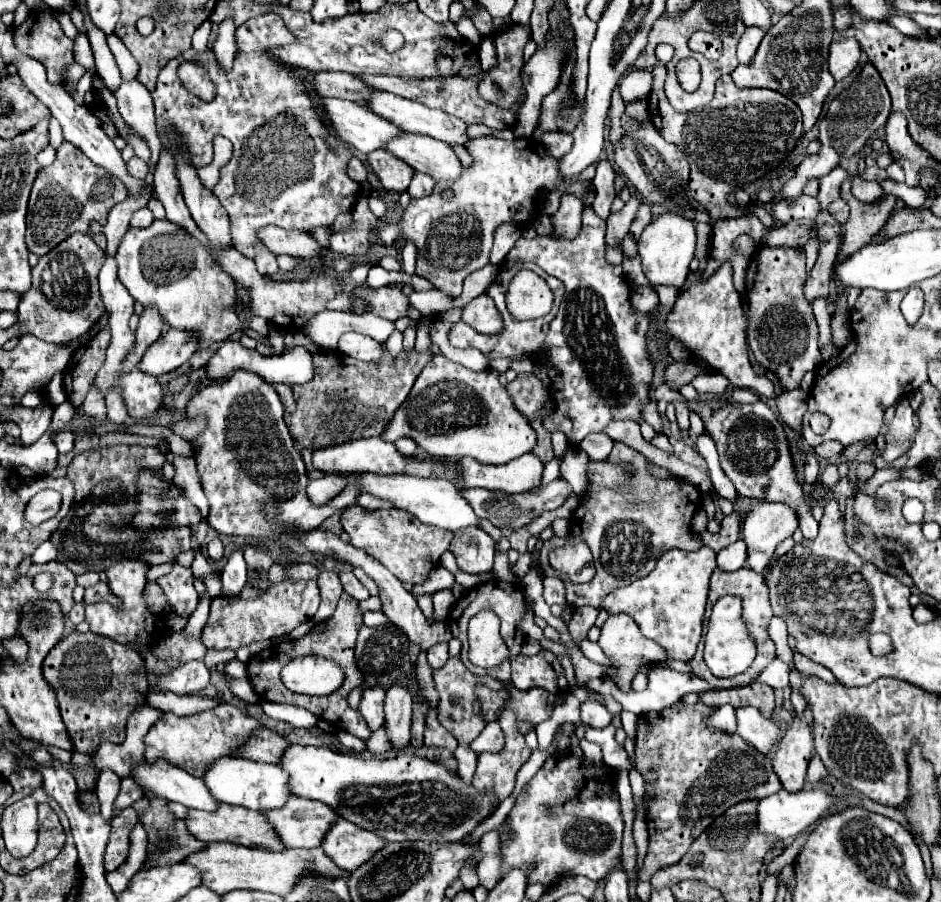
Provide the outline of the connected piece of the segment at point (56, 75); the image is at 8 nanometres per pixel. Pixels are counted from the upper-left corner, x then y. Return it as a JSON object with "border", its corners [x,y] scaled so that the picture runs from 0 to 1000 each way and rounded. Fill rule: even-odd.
{"border":[[[51,9],[49,11],[34,11],[32,18],[21,27],[21,31],[13,29],[13,38],[15,38],[15,51],[26,62],[45,69],[53,92],[64,93],[66,78],[71,71],[79,69],[79,62],[77,62],[79,47],[74,42],[70,42],[70,38],[66,35],[62,22],[55,18],[55,11],[51,11]]]}

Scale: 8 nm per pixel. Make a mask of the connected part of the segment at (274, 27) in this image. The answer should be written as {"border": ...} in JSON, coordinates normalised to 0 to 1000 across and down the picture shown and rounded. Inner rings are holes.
{"border":[[[276,16],[251,31],[253,58],[249,64],[249,73],[244,78],[236,78],[230,71],[230,62],[225,53],[219,53],[217,58],[202,53],[193,58],[189,64],[181,67],[176,75],[172,75],[168,84],[168,93],[162,102],[164,120],[166,120],[166,140],[168,140],[168,151],[172,162],[176,162],[176,146],[185,144],[193,153],[193,166],[202,171],[204,184],[213,186],[225,180],[227,151],[238,151],[249,160],[247,177],[234,186],[234,200],[225,208],[225,215],[234,222],[234,226],[240,231],[244,239],[249,275],[259,284],[268,286],[274,295],[274,302],[281,306],[291,306],[295,302],[295,293],[293,293],[293,282],[287,279],[274,264],[276,253],[287,248],[298,251],[302,255],[319,255],[319,257],[329,257],[334,253],[351,253],[359,237],[368,237],[374,233],[374,226],[385,213],[385,206],[370,195],[370,180],[376,171],[372,169],[372,164],[359,157],[344,140],[342,131],[336,124],[336,115],[329,111],[327,104],[329,98],[325,93],[325,86],[321,86],[312,73],[298,69],[289,60],[289,53],[310,49],[312,44],[315,40],[306,35],[306,31],[302,29],[295,16]],[[198,67],[210,67],[221,75],[221,82],[232,100],[225,113],[217,113],[210,106],[202,104],[191,91],[189,73]],[[346,157],[355,162],[355,169],[346,164]]]}

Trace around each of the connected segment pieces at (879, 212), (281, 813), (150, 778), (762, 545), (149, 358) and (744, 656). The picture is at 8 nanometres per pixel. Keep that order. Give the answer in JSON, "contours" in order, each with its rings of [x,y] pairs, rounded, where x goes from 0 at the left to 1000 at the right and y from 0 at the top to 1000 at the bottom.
{"contours":[[[[899,197],[895,202],[895,222],[899,222],[899,226],[903,228],[903,242],[897,248],[897,266],[891,286],[901,286],[903,282],[912,279],[916,273],[929,266],[929,262],[942,248],[942,242],[948,235],[952,220],[942,217],[929,228],[916,226],[905,217],[903,197]]],[[[319,882],[308,885],[308,889],[300,898],[281,900],[281,902],[287,907],[287,914],[295,920],[295,925],[300,925],[300,931],[304,933],[304,940],[338,940],[342,936],[346,922],[361,907],[361,902],[355,896],[351,896],[349,891],[338,889],[338,887],[319,885]]],[[[153,845],[153,849],[142,854],[142,865],[149,874],[159,876],[162,880],[170,880],[170,885],[191,889],[198,896],[230,900],[234,894],[215,863],[202,860],[196,854],[181,849],[179,845]]],[[[825,557],[803,559],[799,568],[793,570],[791,581],[789,581],[789,596],[795,605],[795,630],[810,634],[816,627],[825,605],[831,599],[840,596],[846,590],[846,585],[848,585],[848,570],[837,559],[825,559]]],[[[179,364],[149,399],[149,408],[162,417],[174,417],[189,410],[210,388],[213,373],[206,366]]],[[[769,661],[759,670],[757,683],[752,690],[750,703],[750,718],[748,718],[748,734],[755,745],[763,752],[780,752],[797,741],[803,727],[801,710],[793,703],[793,692],[789,690],[789,664],[784,661]]]]}

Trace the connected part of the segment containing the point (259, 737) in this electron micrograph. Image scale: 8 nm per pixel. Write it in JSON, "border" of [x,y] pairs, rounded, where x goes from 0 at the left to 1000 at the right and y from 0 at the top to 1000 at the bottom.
{"border":[[[278,807],[257,831],[253,831],[253,838],[259,838],[264,843],[272,845],[285,845],[285,847],[295,847],[300,843],[300,831],[308,827],[306,820],[302,820],[295,812]]]}

